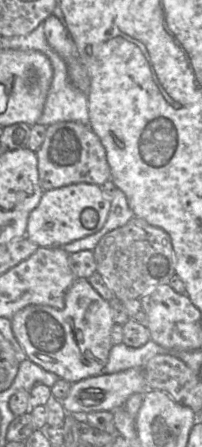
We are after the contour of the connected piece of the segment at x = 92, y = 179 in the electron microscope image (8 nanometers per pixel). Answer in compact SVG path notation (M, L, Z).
M59 122L47 126L44 141L36 155L39 183L44 191L76 183L101 186L111 180L105 148L88 125Z

